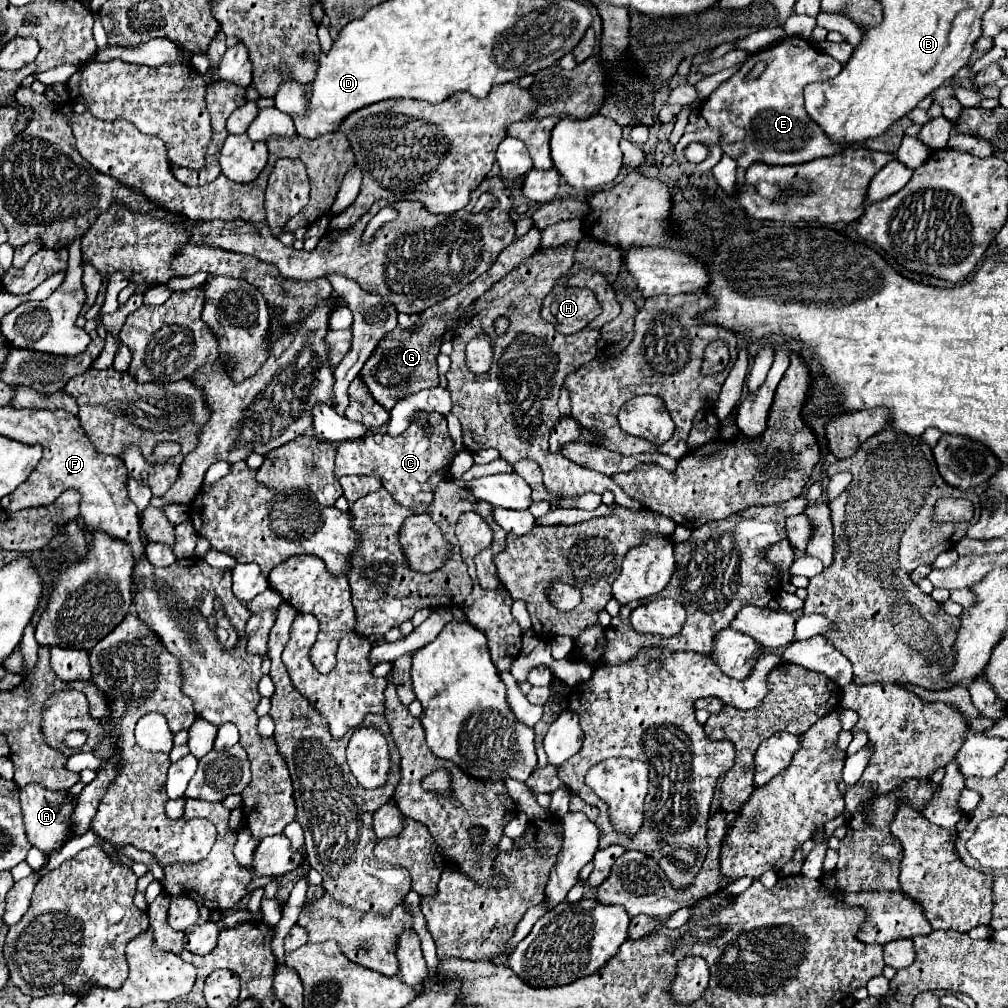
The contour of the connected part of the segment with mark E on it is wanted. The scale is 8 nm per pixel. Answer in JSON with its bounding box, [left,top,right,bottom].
[700,36,846,168]

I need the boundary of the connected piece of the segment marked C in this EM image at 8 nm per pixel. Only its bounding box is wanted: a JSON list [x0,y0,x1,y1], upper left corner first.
[336,412,454,516]

